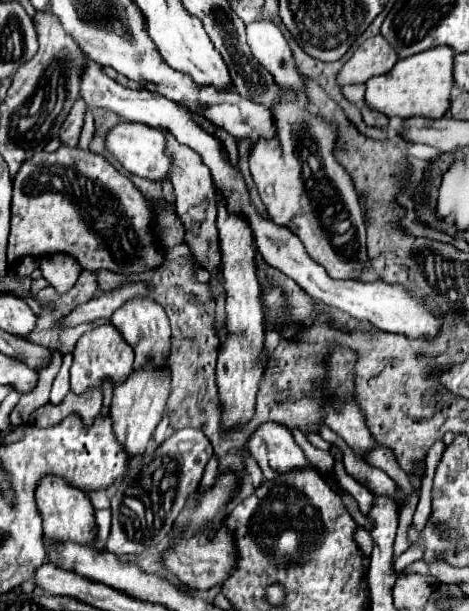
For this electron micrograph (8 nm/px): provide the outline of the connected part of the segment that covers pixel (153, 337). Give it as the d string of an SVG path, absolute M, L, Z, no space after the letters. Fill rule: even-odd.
M135 297L129 299L127 303L123 303L111 317L111 323L121 331L123 339L133 347L135 351L135 369L141 367L147 357L153 357L155 365L163 365L167 363L169 357L169 337L171 337L171 329L169 329L169 319L163 311L163 307L147 297Z

